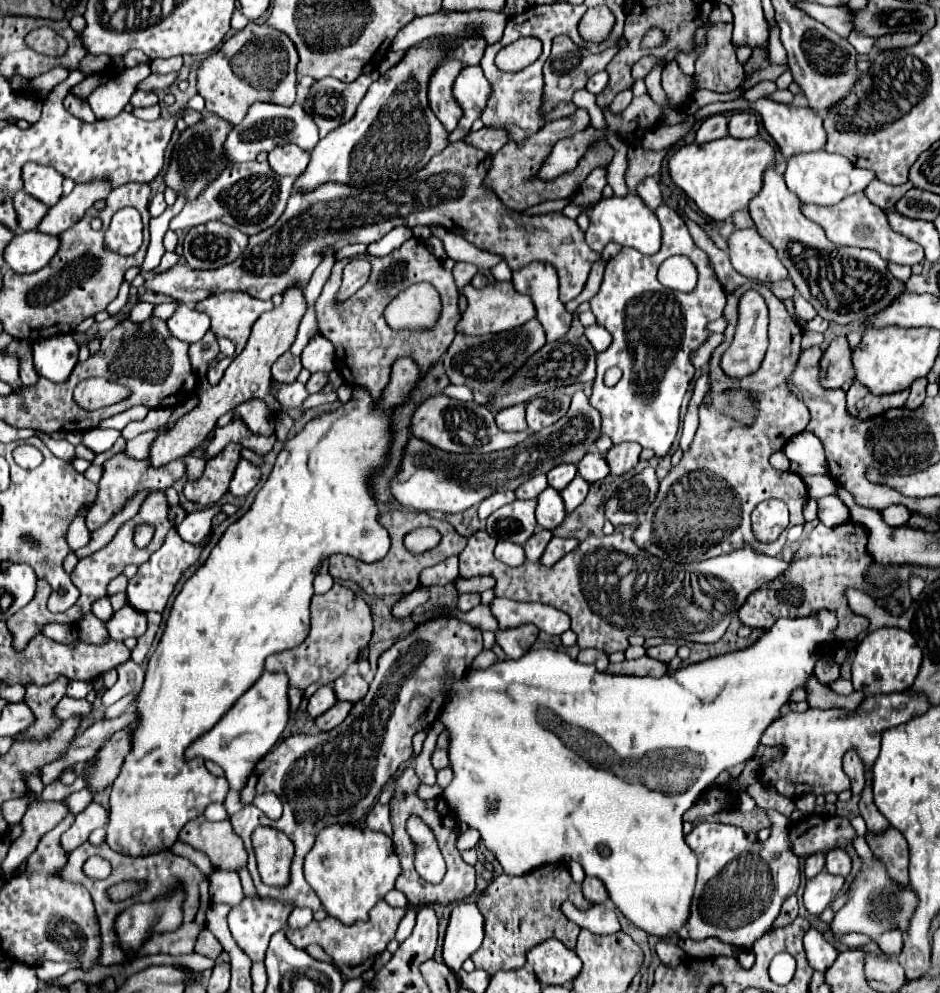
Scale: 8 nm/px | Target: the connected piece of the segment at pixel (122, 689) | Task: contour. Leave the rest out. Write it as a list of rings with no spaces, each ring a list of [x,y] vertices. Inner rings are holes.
[[[130,659],[118,667],[118,681],[114,687],[106,689],[106,693],[102,695],[102,703],[108,707],[108,705],[116,703],[118,699],[122,699],[124,695],[140,691],[142,683],[144,683],[144,671],[138,663],[134,663]]]

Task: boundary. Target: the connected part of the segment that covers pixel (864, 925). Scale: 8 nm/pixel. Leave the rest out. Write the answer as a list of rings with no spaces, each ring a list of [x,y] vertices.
[[[860,815],[850,819],[852,827],[856,829],[858,837],[854,839],[854,849],[862,859],[862,869],[858,871],[858,875],[854,877],[850,889],[848,889],[848,901],[846,905],[834,915],[832,921],[832,933],[844,935],[844,933],[864,933],[868,935],[872,941],[876,941],[884,931],[892,931],[892,929],[900,929],[902,933],[908,931],[908,919],[912,919],[912,911],[916,909],[916,893],[912,891],[912,887],[900,887],[886,871],[884,861],[880,857],[876,857],[868,843],[864,841],[864,819]]]

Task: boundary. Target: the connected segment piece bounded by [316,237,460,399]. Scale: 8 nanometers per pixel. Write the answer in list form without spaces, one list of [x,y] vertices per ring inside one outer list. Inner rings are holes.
[[[412,237],[402,247],[394,249],[386,257],[372,257],[368,253],[362,255],[364,259],[370,261],[372,273],[370,279],[366,281],[364,287],[360,287],[350,299],[338,303],[336,295],[342,285],[342,269],[346,267],[348,261],[338,261],[332,267],[332,275],[328,283],[322,289],[322,295],[316,301],[316,315],[318,315],[318,331],[332,341],[336,349],[336,369],[344,377],[348,385],[358,385],[366,387],[374,399],[380,397],[382,389],[386,387],[390,379],[390,365],[402,357],[402,355],[412,355],[422,371],[428,371],[430,365],[448,349],[456,335],[456,325],[460,321],[458,313],[458,291],[454,285],[454,277],[450,271],[442,267],[438,257],[426,247],[424,241]],[[428,281],[432,283],[442,299],[442,315],[440,323],[432,329],[422,329],[422,331],[394,331],[388,327],[384,319],[384,309],[387,305],[404,289],[408,289],[414,283]]]

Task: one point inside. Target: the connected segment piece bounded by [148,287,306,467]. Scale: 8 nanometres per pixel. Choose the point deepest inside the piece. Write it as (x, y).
(248, 377)

